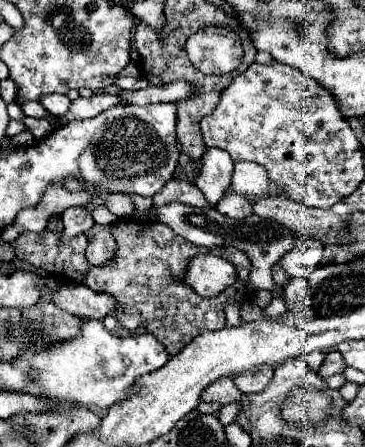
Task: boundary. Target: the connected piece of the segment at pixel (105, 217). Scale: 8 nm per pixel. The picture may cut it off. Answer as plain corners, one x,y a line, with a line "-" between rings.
98,207
94,213
94,221
96,223
108,223
108,225
116,225
116,223
120,223
122,219
120,217
116,217
114,213
110,213
106,207

